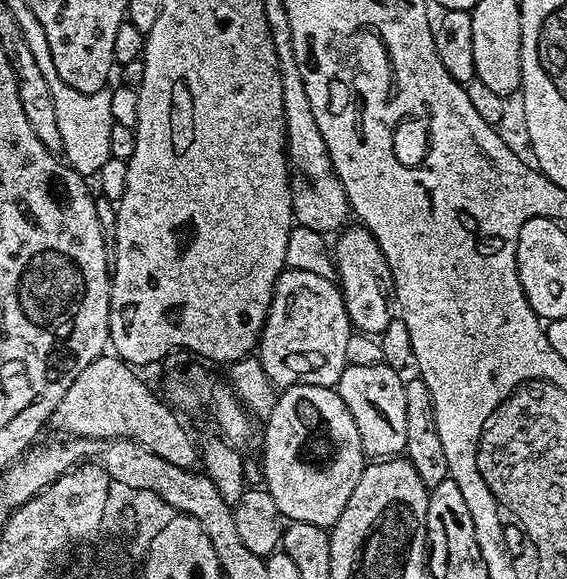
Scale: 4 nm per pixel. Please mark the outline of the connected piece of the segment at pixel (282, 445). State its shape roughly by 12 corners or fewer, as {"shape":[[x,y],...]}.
{"shape":[[284,388],[263,427],[282,516],[332,528],[367,466],[334,388]]}

